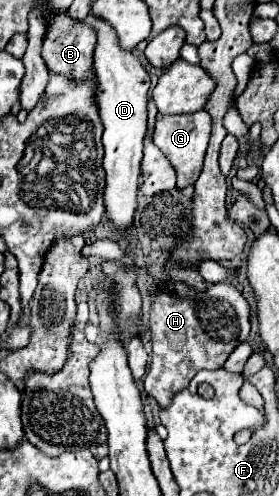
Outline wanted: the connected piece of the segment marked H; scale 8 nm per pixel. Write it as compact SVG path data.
M175 281L167 283L165 291L155 295L151 307L153 353L149 373L145 375L145 391L165 409L173 401L173 395L189 385L197 371L223 367L237 343L249 335L251 309L245 297L229 283L215 283L205 291L195 291Z

